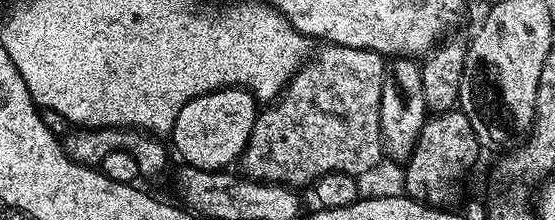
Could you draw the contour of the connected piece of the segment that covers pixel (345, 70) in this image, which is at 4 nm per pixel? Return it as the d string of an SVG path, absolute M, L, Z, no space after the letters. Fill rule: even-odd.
M341 43L340 45L327 46L315 59L308 62L299 72L291 78L285 94L269 109L260 114L256 125L252 127L252 135L255 141L259 141L259 145L263 145L263 141L267 141L267 145L271 145L271 157L275 157L275 165L279 165L279 173L275 173L275 182L282 183L288 187L300 187L299 185L310 186L317 178L330 171L337 173L347 173L353 178L358 178L360 174L372 172L376 168L379 160L384 160L383 140L381 139L381 95L383 94L383 86L385 78L383 78L384 58L380 54L374 53L371 49L361 49L354 46L348 46Z

